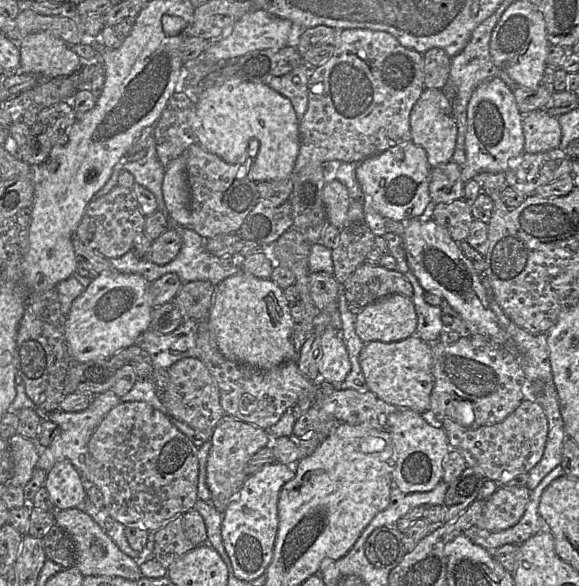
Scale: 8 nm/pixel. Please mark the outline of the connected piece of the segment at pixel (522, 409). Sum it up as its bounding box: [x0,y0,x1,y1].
[441,398,548,483]

